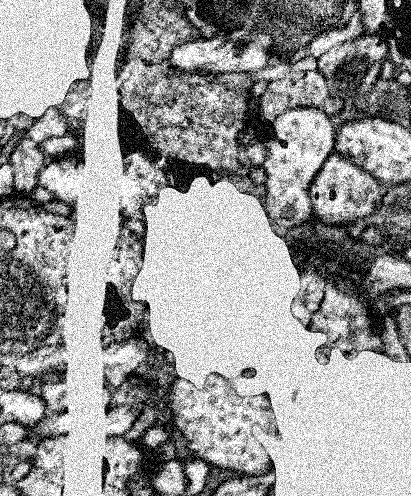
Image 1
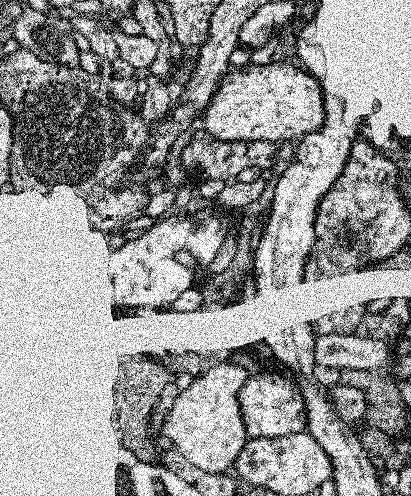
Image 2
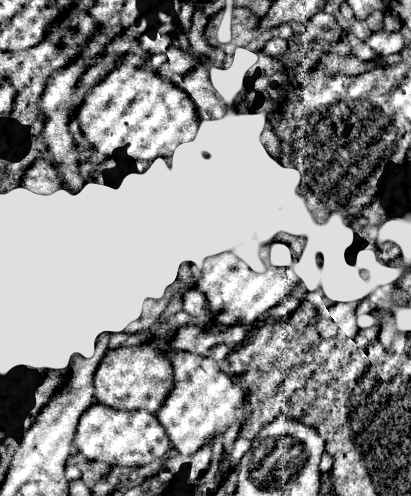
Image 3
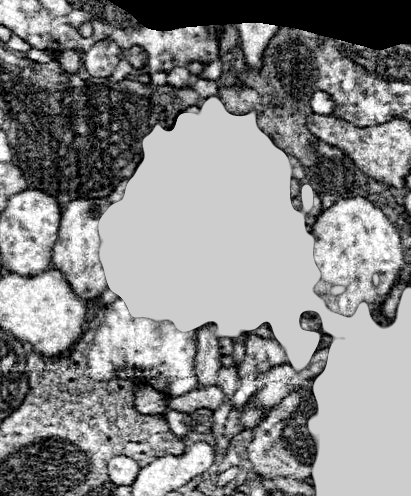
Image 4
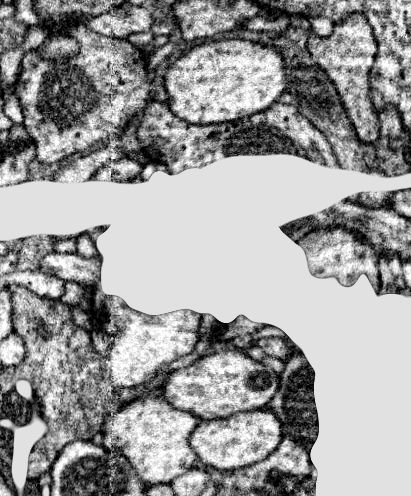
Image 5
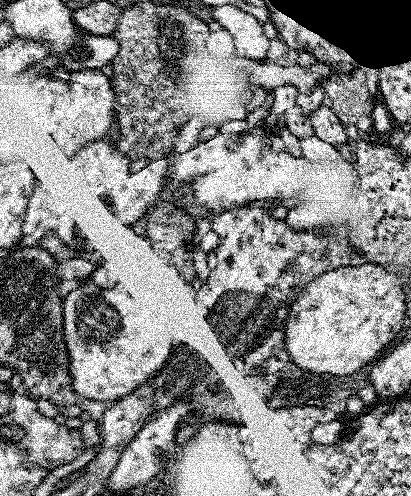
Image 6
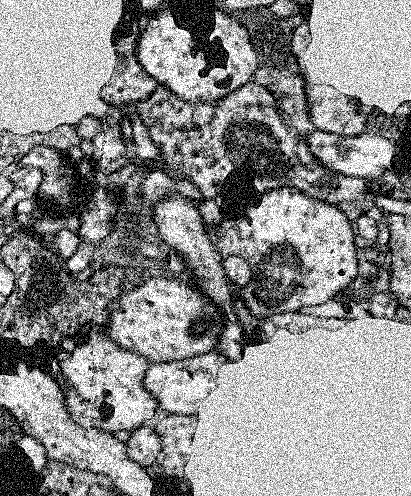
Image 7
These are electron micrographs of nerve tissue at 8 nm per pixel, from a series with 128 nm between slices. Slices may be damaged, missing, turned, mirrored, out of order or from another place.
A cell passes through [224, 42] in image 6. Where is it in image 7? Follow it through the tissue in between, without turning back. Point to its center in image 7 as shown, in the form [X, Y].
[2, 281]

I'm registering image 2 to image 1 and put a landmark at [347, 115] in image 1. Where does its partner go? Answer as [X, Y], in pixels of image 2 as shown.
[253, 474]

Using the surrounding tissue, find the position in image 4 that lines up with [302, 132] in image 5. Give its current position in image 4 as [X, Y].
[295, 191]

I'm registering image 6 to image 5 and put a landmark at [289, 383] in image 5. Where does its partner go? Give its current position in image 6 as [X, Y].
[59, 271]

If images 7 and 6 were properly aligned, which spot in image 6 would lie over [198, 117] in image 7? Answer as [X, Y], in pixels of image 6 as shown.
[288, 286]

